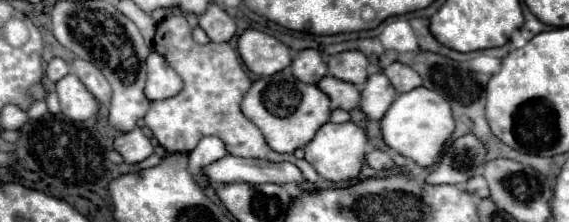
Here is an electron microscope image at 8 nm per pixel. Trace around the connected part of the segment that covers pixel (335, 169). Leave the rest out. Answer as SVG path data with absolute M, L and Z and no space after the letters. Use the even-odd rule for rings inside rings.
M325 123L317 133L315 137L303 147L305 151L305 161L309 165L313 165L313 169L327 181L333 181L333 183L339 183L339 181L349 181L349 179L355 179L361 171L361 165L363 165L363 157L365 153L371 149L369 141L367 141L367 135L365 131L355 125L355 123Z

